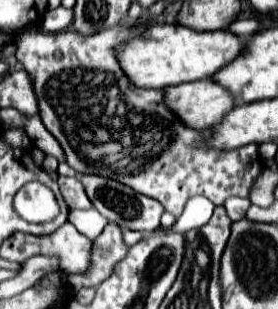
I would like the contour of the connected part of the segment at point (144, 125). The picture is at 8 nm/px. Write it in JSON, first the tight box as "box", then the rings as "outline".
{"box":[16,28,262,218],"outline":[[[116,28],[116,30],[100,30],[90,36],[82,36],[74,30],[44,34],[40,30],[28,30],[18,38],[16,60],[28,72],[34,94],[38,100],[38,114],[50,134],[62,144],[66,152],[66,162],[80,174],[98,174],[106,178],[114,178],[144,196],[156,198],[166,212],[176,218],[182,214],[184,204],[192,196],[206,196],[216,206],[224,204],[230,196],[248,198],[254,178],[260,174],[262,160],[258,154],[258,146],[242,146],[238,150],[202,150],[196,142],[202,138],[202,132],[194,132],[182,122],[174,120],[162,106],[162,90],[144,90],[136,88],[128,82],[126,74],[118,68],[118,60],[114,58],[114,46],[138,36],[142,30],[138,28]]]}

